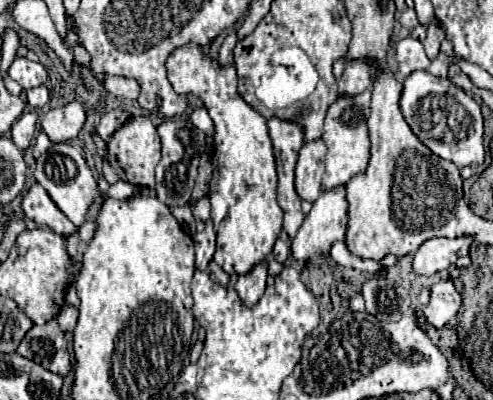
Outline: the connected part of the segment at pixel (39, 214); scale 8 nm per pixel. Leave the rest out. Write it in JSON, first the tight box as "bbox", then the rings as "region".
{"bbox":[21,184,75,236],"region":[[[33,184],[27,190],[21,208],[25,216],[33,220],[37,226],[49,226],[53,232],[61,236],[69,236],[75,232],[75,226],[65,218],[65,214],[61,214],[61,210],[57,210],[57,206],[53,206],[49,194],[45,194],[45,190],[41,190],[41,186],[37,184]]]}

